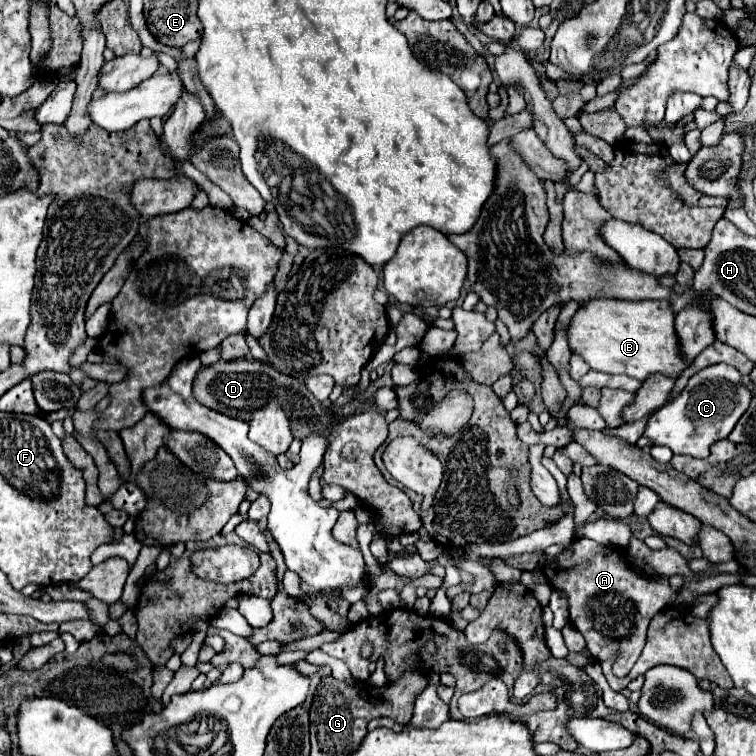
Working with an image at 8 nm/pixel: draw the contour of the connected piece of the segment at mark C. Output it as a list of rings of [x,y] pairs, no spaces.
[[[714,364],[708,368],[702,368],[700,372],[696,372],[690,380],[688,380],[688,388],[682,390],[682,394],[678,394],[670,404],[666,404],[664,408],[660,408],[646,426],[644,436],[652,438],[654,444],[662,444],[668,446],[674,454],[688,454],[692,458],[706,458],[710,452],[710,446],[718,440],[728,438],[728,434],[734,430],[736,422],[740,420],[740,416],[746,412],[748,404],[752,400],[750,390],[740,382],[740,372],[728,364]]]

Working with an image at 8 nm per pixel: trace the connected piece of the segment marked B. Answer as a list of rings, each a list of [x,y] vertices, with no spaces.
[[[592,300],[574,314],[568,328],[568,344],[570,350],[580,354],[592,370],[626,374],[640,382],[652,374],[664,374],[676,380],[688,364],[682,358],[674,316],[668,300]]]

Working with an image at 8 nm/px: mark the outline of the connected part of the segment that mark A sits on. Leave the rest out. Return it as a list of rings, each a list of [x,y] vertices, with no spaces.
[[[576,538],[568,550],[564,550],[542,570],[552,588],[562,588],[568,594],[570,624],[586,638],[586,648],[590,654],[600,662],[614,654],[618,656],[614,662],[614,674],[618,678],[624,678],[638,660],[654,614],[676,598],[668,578],[652,582],[628,568],[624,562],[624,552],[614,552],[612,548],[596,544],[588,538]]]

